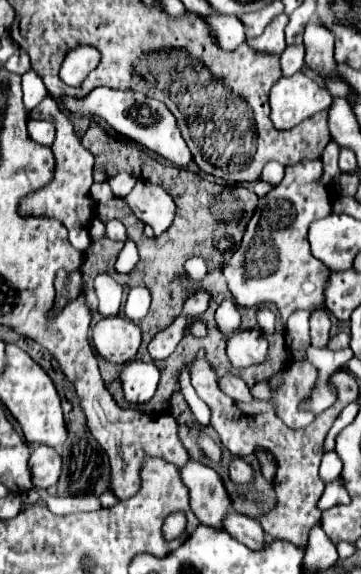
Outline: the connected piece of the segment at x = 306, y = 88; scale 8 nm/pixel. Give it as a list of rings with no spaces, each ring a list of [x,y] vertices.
[[[302,71],[294,73],[292,77],[282,77],[274,87],[272,87],[272,93],[270,93],[270,107],[272,107],[272,123],[278,125],[278,129],[292,129],[296,127],[300,121],[316,115],[318,111],[324,111],[328,109],[328,105],[332,103],[332,97],[330,93],[318,85],[312,77],[304,75]]]

